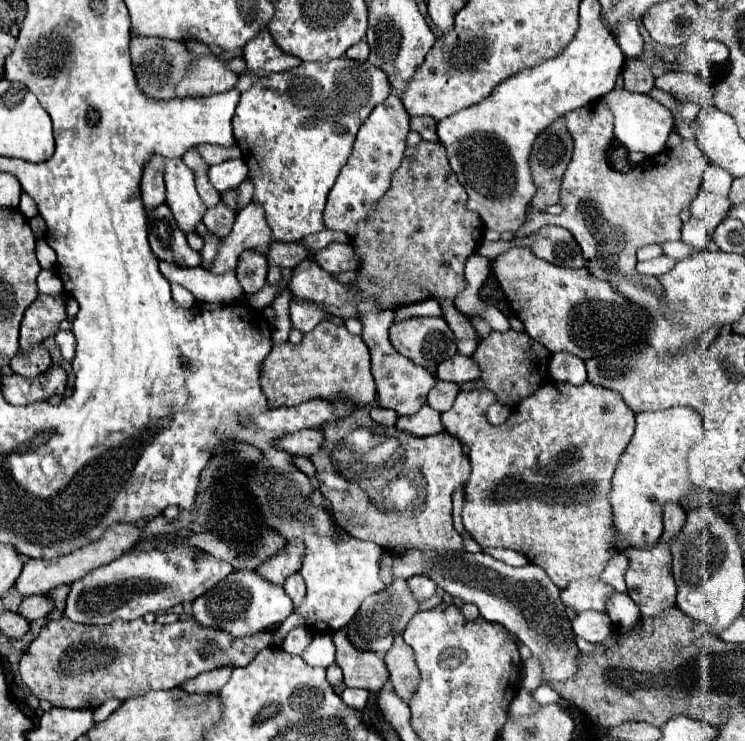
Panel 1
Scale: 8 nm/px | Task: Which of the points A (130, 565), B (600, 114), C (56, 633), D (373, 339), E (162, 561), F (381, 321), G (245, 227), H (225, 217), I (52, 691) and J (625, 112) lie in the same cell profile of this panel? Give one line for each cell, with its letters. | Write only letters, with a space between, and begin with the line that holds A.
A E
B
C I
D F
G
H
J

